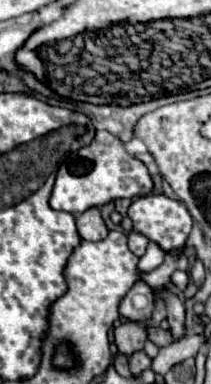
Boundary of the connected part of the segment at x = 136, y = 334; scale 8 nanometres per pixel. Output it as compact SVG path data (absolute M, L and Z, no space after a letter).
M121 323L115 329L115 345L121 355L131 357L135 351L141 351L145 345L145 329L137 323Z

